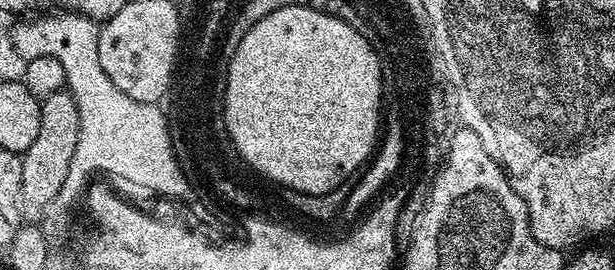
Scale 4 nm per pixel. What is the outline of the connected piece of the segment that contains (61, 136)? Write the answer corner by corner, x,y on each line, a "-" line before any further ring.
60,91
42,98
41,131
37,139
22,153
21,195
26,216
38,218
43,210
61,191
69,175
69,163
73,163
73,151
77,151
77,135
81,131
79,102
69,91

